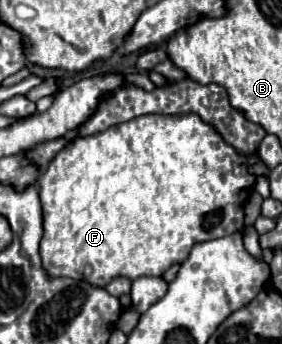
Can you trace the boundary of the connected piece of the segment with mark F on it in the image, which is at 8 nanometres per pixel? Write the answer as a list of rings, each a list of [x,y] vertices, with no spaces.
[[[195,113],[141,115],[131,121],[113,125],[95,135],[77,135],[51,159],[47,171],[39,179],[39,197],[41,197],[41,205],[43,205],[43,229],[45,229],[43,239],[41,239],[41,259],[45,263],[45,269],[53,277],[81,279],[81,281],[87,281],[87,283],[93,283],[99,287],[107,285],[109,279],[113,279],[113,277],[127,277],[133,281],[143,275],[153,275],[153,277],[163,275],[171,265],[183,263],[189,257],[189,251],[193,249],[195,243],[225,237],[225,235],[231,235],[233,231],[243,229],[243,205],[255,185],[255,175],[249,171],[249,167],[257,161],[259,161],[257,153],[251,153],[251,155],[239,153],[235,147],[225,143],[225,139],[217,133],[217,129],[213,125],[205,123]]]

